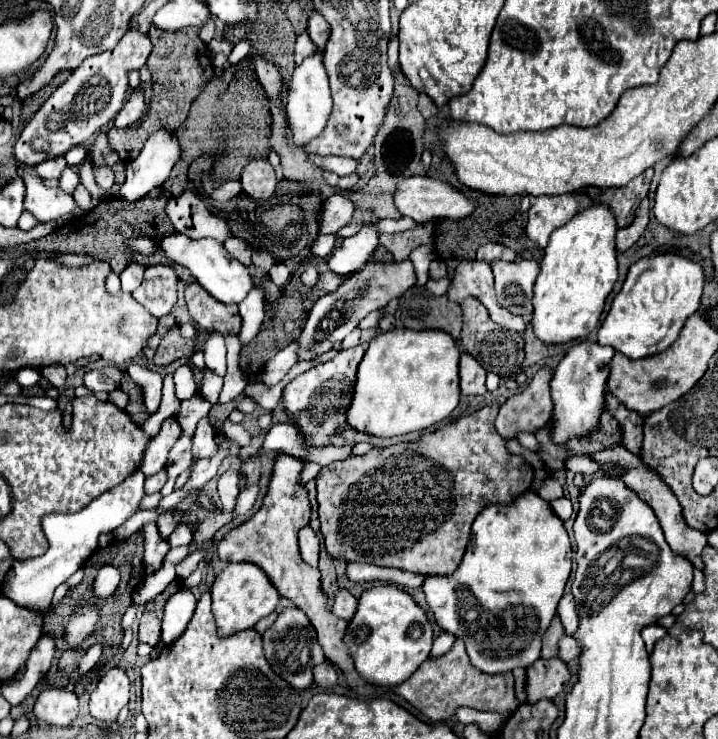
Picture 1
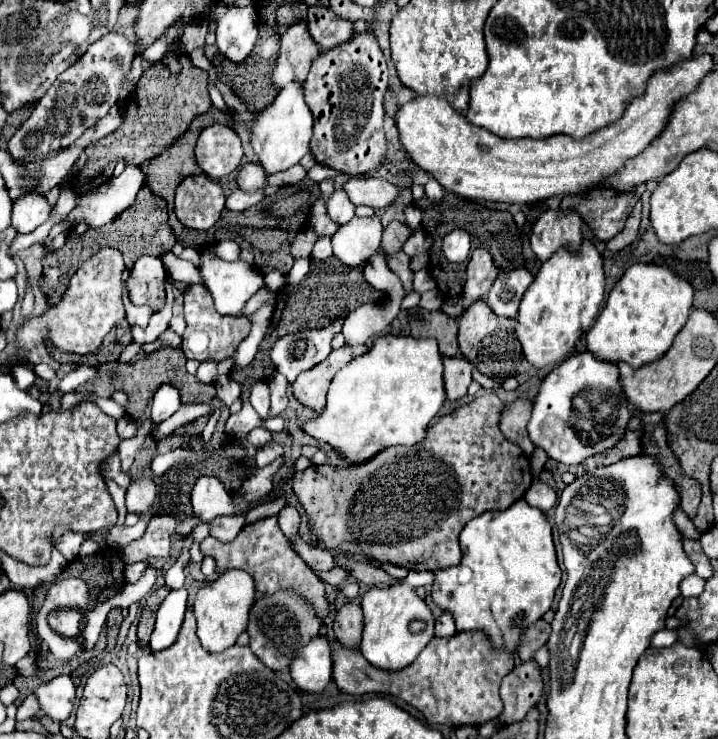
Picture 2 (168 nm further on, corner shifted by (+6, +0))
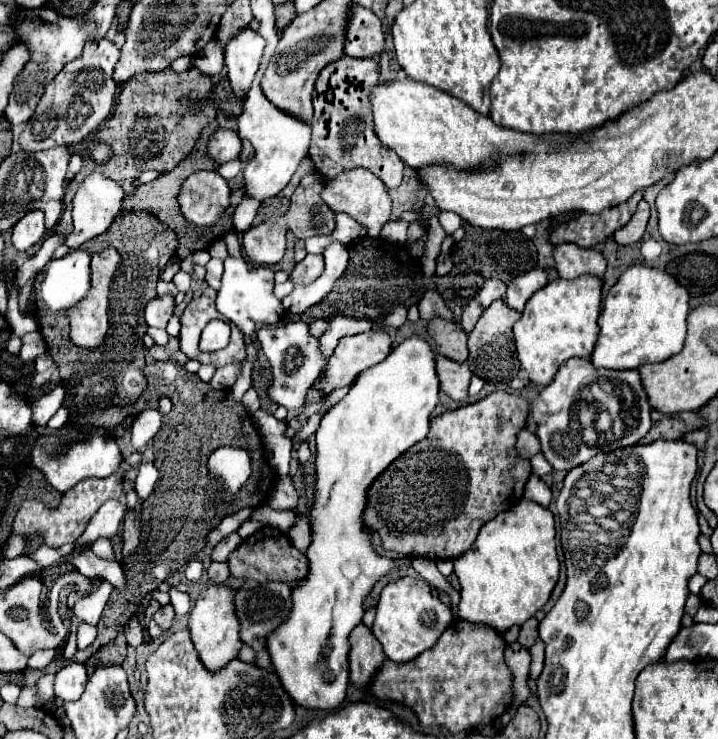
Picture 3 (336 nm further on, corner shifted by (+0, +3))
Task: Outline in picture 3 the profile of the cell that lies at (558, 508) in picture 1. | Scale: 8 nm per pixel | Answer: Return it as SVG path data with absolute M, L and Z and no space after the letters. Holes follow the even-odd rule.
M531 474L529 480L527 480L527 484L525 484L523 498L531 500L531 502L537 502L537 504L541 504L541 506L547 508L549 502L551 502L551 498L553 498L553 494L551 494L551 488L539 476Z

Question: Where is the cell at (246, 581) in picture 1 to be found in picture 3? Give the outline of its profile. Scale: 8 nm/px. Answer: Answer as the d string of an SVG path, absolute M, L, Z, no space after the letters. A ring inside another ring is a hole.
M209 586L209 588L201 590L197 604L193 604L193 608L189 612L187 628L191 634L191 642L195 646L195 652L201 660L201 664L209 672L223 670L231 660L237 658L237 654L243 646L241 638L239 638L239 628L237 628L237 616L233 616L233 600L229 600L229 596L233 596L231 588Z

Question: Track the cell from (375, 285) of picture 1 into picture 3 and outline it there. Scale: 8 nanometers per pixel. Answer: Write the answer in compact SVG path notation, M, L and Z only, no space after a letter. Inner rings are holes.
M305 322L265 326L257 330L257 342L261 344L261 350L265 352L271 364L271 384L267 388L269 400L273 400L277 406L283 406L287 410L303 408L307 392L323 368L319 344L317 344L317 338L309 334L309 326Z

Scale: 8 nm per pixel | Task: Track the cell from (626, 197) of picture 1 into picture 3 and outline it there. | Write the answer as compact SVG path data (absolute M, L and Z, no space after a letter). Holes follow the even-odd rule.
M635 192L627 202L621 202L619 206L605 208L601 214L587 214L581 212L569 222L563 222L549 238L551 246L559 244L575 244L579 248L593 248L599 242L603 242L607 236L611 236L617 228L625 226L629 218L633 216L637 202L643 198L643 192Z

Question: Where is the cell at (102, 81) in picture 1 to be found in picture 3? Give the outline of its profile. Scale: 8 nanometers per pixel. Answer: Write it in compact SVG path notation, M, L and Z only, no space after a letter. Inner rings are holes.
M87 40L83 46L83 54L73 62L65 64L65 68L55 76L51 84L47 84L41 102L37 104L31 120L25 124L25 130L19 136L19 144L27 152L49 150L63 144L75 144L95 132L105 118L111 114L115 82L111 78L113 68L119 60L119 50L109 40Z

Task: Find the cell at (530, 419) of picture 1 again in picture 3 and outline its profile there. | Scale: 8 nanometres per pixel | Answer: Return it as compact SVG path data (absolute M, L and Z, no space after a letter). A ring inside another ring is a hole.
M521 430L519 436L517 436L517 454L525 460L533 458L535 454L541 452L541 444L537 440L535 434L531 434L529 430Z

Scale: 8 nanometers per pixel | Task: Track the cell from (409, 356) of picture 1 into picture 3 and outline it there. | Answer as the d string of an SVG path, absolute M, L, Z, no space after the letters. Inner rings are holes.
M407 338L391 350L389 358L367 368L355 380L355 386L349 390L349 394L321 420L317 430L313 506L309 512L311 544L305 552L309 560L309 572L291 592L293 606L287 620L265 638L275 674L279 676L281 686L291 696L295 706L305 706L309 710L335 710L345 700L349 684L349 634L357 624L361 624L365 614L363 602L381 576L391 570L411 566L408 557L389 560L375 552L371 534L363 526L363 512L367 506L369 486L377 480L377 476L385 472L385 468L395 458L427 436L429 416L439 402L439 380L435 374L435 354L431 346L423 338Z

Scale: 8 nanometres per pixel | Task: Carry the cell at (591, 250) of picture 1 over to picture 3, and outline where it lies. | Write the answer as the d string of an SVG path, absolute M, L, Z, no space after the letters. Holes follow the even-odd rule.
M579 276L573 282L559 278L541 288L541 292L535 292L529 298L529 304L525 306L521 320L513 324L517 358L521 362L521 368L527 372L527 378L537 386L547 386L555 378L559 366L569 358L589 358L599 336L599 326L597 326L599 312L601 312L601 280L597 280L595 276Z

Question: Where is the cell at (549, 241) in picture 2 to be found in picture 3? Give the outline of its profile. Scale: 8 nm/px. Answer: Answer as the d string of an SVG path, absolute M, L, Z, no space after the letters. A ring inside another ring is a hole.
M563 244L553 250L553 256L557 262L557 272L565 280L575 280L583 274L591 274L603 280L607 260L601 252L573 248L573 244Z

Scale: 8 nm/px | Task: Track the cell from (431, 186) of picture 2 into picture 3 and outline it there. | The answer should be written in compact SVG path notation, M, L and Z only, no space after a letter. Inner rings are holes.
M441 212L441 216L439 216L439 222L441 222L441 226L443 226L443 230L447 232L447 234L453 234L459 226L461 226L461 218L457 216L457 214L447 214L447 212Z

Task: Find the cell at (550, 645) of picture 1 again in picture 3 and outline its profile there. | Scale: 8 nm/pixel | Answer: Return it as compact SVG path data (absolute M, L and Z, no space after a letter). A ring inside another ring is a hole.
M529 618L525 624L521 624L521 632L519 632L519 638L517 642L523 646L523 648L531 648L533 640L537 640L537 620L535 618Z

